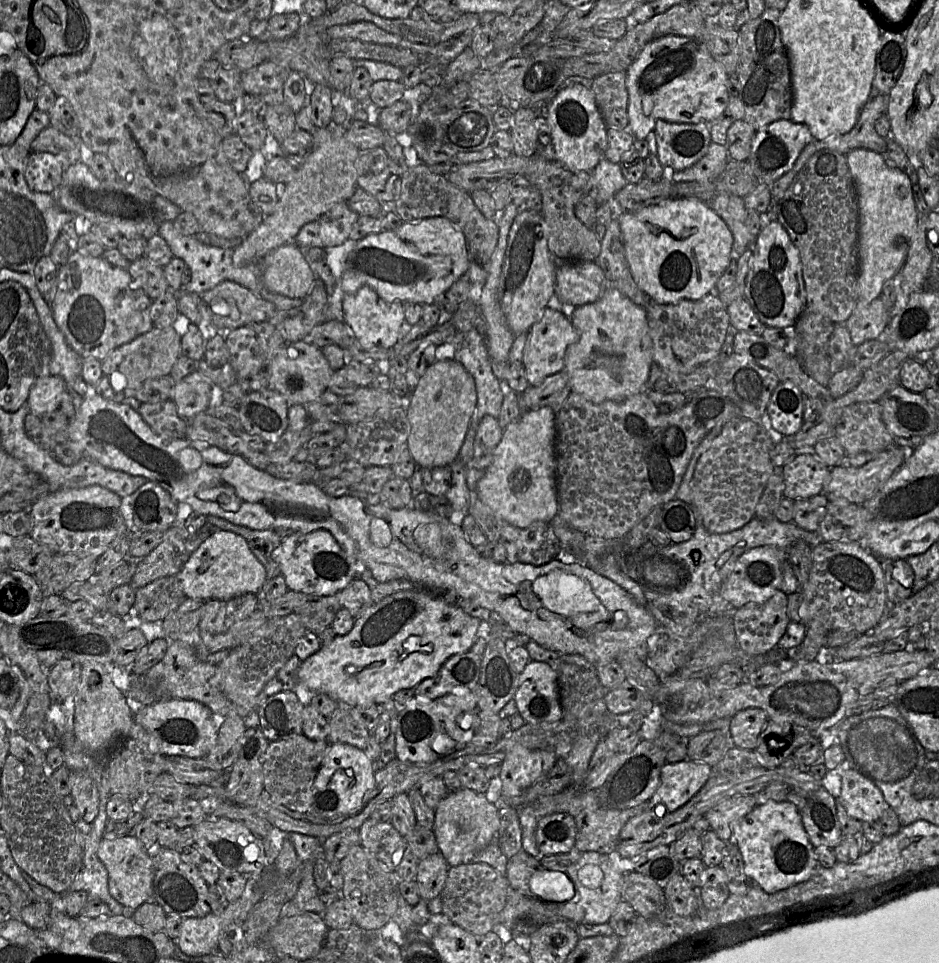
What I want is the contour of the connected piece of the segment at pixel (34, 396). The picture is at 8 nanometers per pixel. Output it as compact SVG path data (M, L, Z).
M41 376L29 392L27 405L31 414L42 417L58 409L67 384L59 376Z

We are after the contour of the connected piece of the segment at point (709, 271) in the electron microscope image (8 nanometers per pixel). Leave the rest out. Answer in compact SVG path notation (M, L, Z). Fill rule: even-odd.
M698 198L668 199L639 211L623 211L618 222L632 277L640 290L658 304L700 300L715 290L717 281L730 264L732 233L708 203Z

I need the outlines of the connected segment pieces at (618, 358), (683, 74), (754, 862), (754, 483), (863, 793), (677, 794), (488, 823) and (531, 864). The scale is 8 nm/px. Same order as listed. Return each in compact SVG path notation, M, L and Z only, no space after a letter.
M609 285L597 301L576 306L570 320L578 333L578 341L568 347L564 360L571 392L601 403L623 401L645 391L654 361L644 308Z
M668 35L649 42L626 71L628 130L635 139L646 139L654 132L656 120L668 123L712 123L728 105L728 75L707 51L700 38Z
M788 800L755 805L734 823L732 840L741 852L747 876L768 893L808 879L818 866L800 811Z
M736 418L726 423L721 433L698 460L691 482L693 504L700 511L705 529L724 534L742 528L755 517L756 506L770 476L776 471L770 452L775 439L757 421Z
M851 768L842 772L841 801L848 815L860 822L879 822L886 808L876 784Z
M685 759L666 762L660 771L659 786L649 800L649 808L663 807L674 811L688 802L704 786L711 774L711 766Z
M468 789L448 793L434 812L436 843L449 867L472 863L473 857L490 844L500 828L498 807L490 803L485 794Z
M521 850L508 859L506 878L514 891L527 898L535 898L530 889L530 880L534 873L542 868L539 858Z

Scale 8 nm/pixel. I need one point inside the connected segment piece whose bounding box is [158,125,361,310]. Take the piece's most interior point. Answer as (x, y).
(328, 176)

